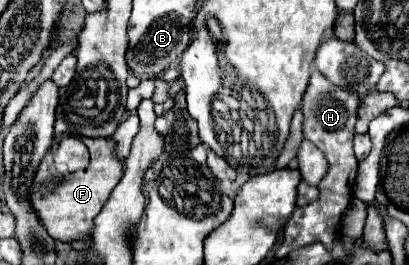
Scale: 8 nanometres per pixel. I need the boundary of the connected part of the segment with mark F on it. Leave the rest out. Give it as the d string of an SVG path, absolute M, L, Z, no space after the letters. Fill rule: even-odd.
M84 137L86 147L90 149L90 165L84 171L76 173L58 173L52 163L52 153L48 151L44 159L38 165L38 171L34 175L28 199L48 231L52 239L70 243L74 239L84 239L86 231L94 225L94 217L102 211L104 203L108 201L112 189L118 185L118 179L122 177L122 161L114 157L114 143L112 141L100 141L100 139L88 139Z

